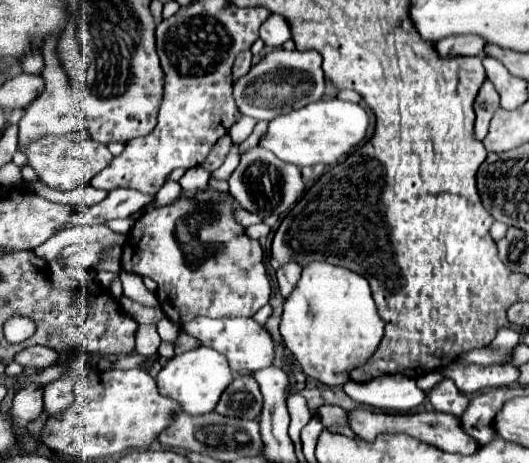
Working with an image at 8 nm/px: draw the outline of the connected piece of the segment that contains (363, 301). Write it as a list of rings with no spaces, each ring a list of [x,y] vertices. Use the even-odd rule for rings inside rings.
[[[313,262],[313,264],[303,266],[297,288],[293,288],[293,292],[285,300],[279,332],[283,336],[285,346],[297,358],[301,370],[309,378],[319,380],[329,386],[339,386],[349,380],[349,372],[353,368],[365,364],[375,354],[375,350],[383,338],[383,320],[377,314],[369,284],[363,276],[359,276],[347,268],[341,268],[341,266]]]

